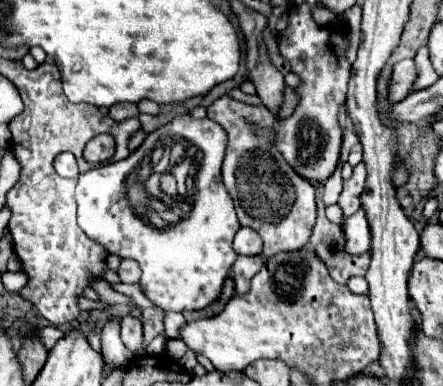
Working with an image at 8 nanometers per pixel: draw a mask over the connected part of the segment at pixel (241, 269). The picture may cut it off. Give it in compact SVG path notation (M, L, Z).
M237 256L233 264L233 280L235 280L235 292L243 294L249 290L251 278L265 266L265 260L261 256Z

